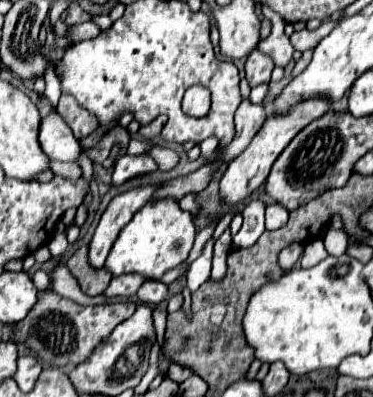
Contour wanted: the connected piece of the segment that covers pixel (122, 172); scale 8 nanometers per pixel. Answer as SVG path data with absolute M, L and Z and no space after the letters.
M123 154L115 166L113 166L113 184L119 186L125 180L145 174L145 172L153 172L157 168L155 160L147 154L139 154L139 156L131 156L131 154Z

